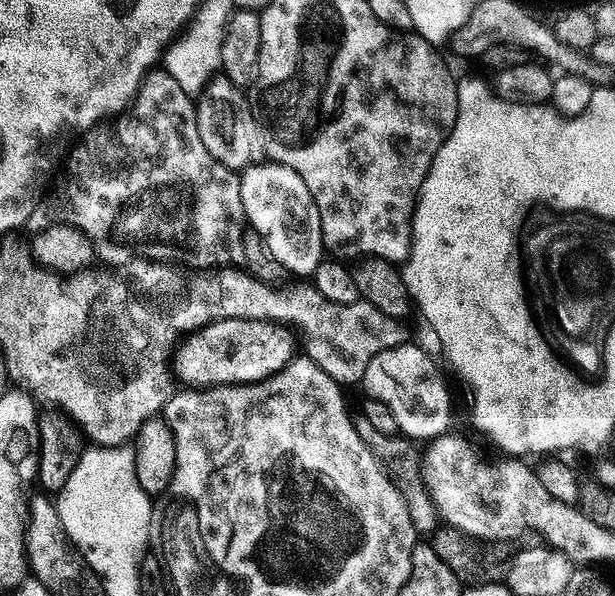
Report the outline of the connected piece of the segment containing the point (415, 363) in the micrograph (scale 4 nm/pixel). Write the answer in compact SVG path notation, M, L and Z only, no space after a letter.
M403 344L388 348L368 364L360 386L369 397L384 400L392 416L396 416L399 431L411 440L436 439L451 429L450 426L450 390L438 371L438 366L418 346Z

